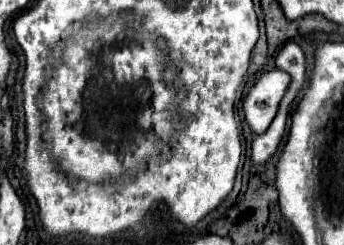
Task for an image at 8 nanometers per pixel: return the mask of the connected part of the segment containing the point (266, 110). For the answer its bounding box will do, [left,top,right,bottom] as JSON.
[242,70,290,134]

